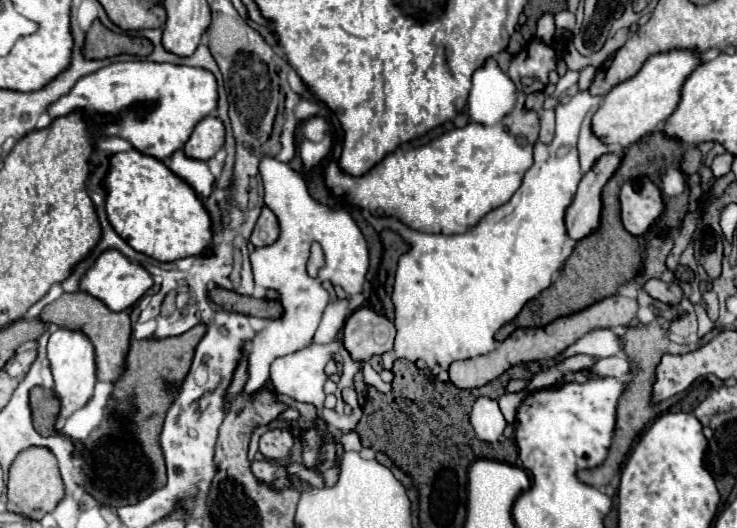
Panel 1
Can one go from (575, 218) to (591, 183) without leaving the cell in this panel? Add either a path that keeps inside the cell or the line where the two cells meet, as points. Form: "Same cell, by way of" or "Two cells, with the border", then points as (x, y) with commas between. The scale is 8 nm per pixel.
Same cell, by way of (584, 199)

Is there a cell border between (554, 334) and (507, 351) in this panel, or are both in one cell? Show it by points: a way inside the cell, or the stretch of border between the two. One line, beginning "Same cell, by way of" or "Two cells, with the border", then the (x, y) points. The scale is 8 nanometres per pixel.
Same cell, by way of (532, 352)

